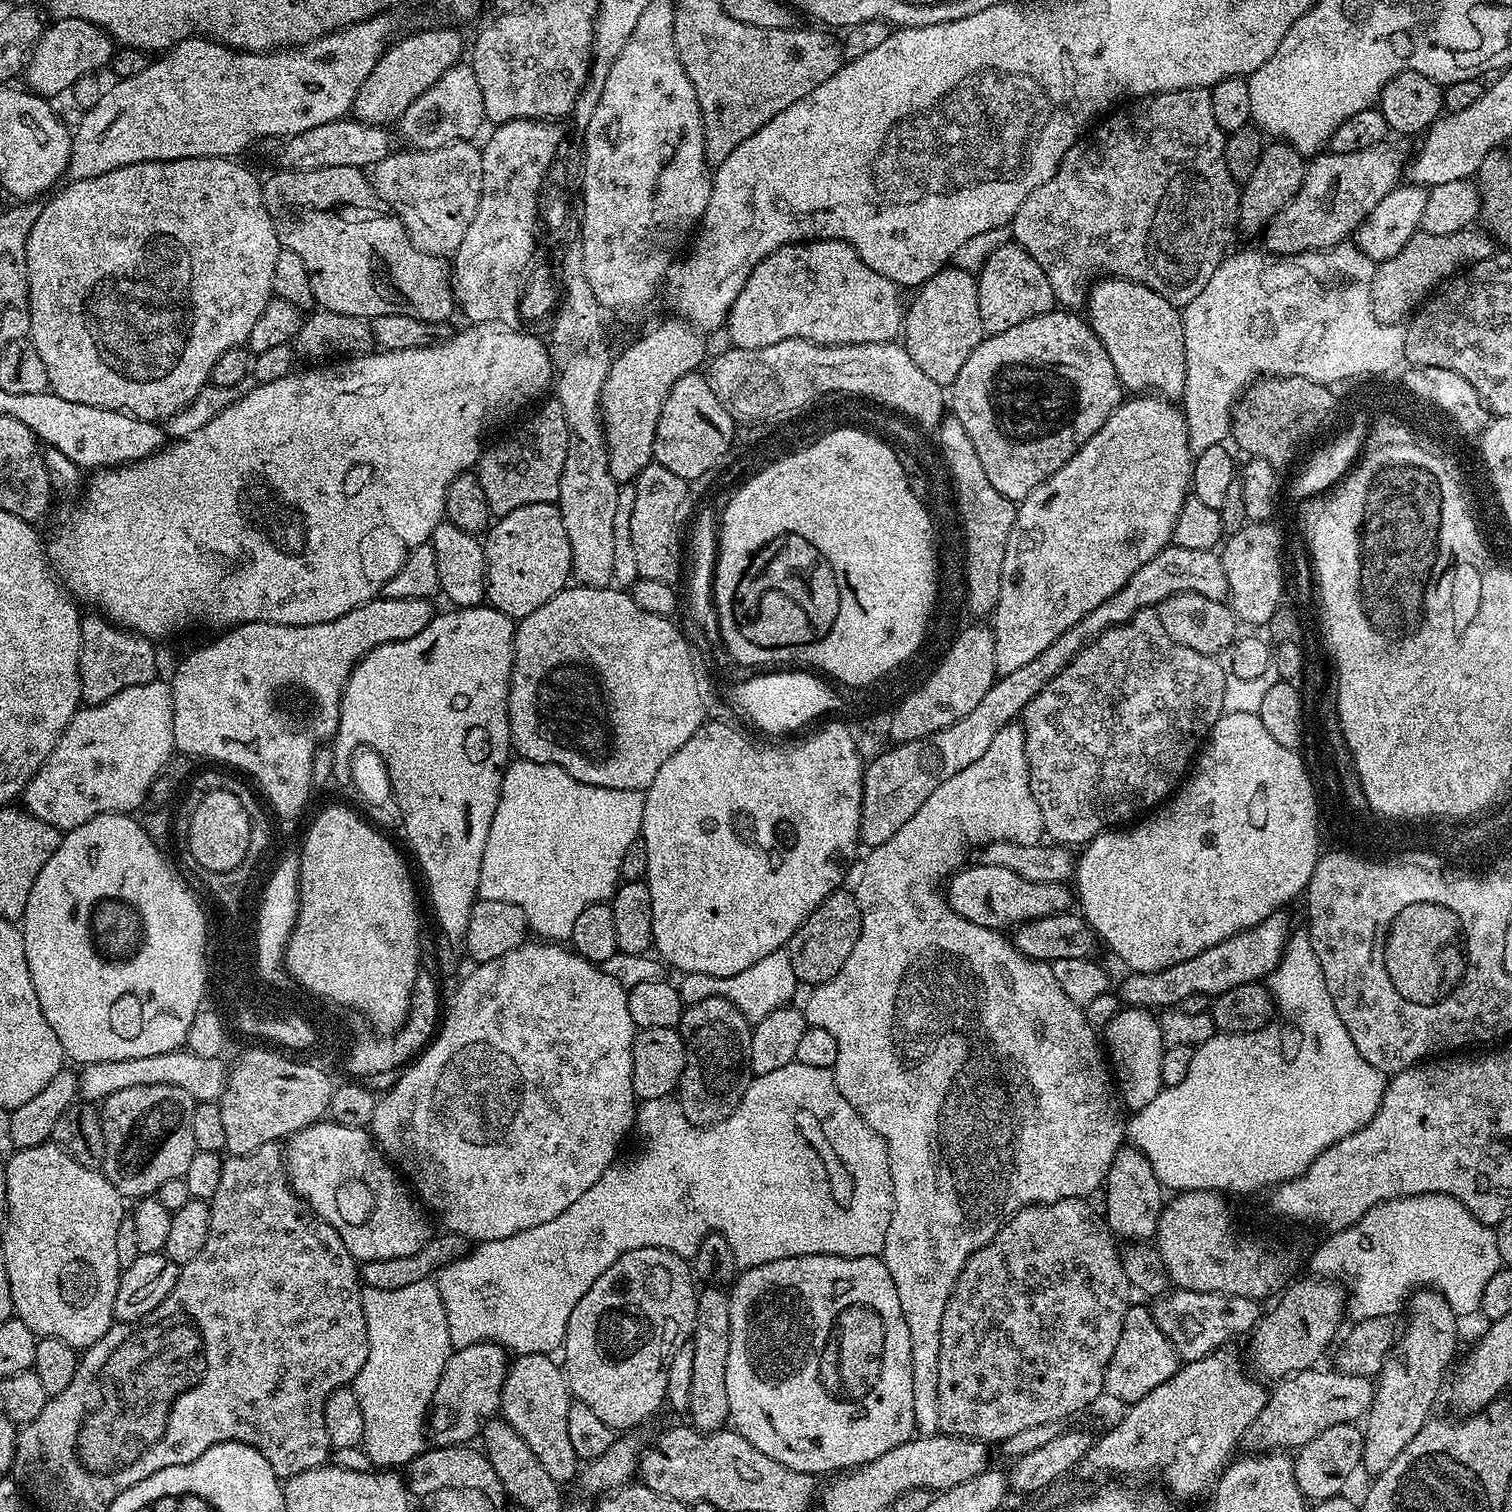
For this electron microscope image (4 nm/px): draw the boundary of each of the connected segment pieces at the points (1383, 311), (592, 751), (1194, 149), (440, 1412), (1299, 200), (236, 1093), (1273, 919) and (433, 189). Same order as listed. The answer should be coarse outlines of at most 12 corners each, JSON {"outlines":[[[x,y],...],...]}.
{"outlines":[[[1418,231],[1376,264],[1374,318],[1403,325],[1494,254],[1487,232]],[[616,586],[516,624],[512,752],[647,790],[706,723],[688,640]],[[1209,89],[1101,119],[1018,206],[1056,304],[1186,305],[1238,232]],[[453,1351],[426,1420],[433,1445],[468,1446],[500,1412],[509,1353]],[[1388,146],[1317,155],[1264,229],[1289,256],[1343,244],[1401,180]],[[249,1047],[219,1098],[228,1156],[323,1121],[334,1087]],[[1270,914],[1198,958],[1129,971],[1120,1003],[1172,1010],[1263,981],[1294,931]],[[467,140],[393,151],[373,188],[410,242],[451,257],[482,194]]]}

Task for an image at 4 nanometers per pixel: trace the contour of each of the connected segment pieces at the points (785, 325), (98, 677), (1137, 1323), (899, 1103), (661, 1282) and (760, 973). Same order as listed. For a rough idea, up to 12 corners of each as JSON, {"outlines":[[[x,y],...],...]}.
{"outlines":[[[841,240],[754,266],[737,348],[887,344],[902,292]],[[80,617],[80,698],[157,679],[151,639]],[[1133,1303],[1104,1391],[1137,1404],[1182,1366],[1151,1307]],[[998,730],[871,849],[802,1004],[886,1142],[914,1422],[942,1314],[1018,1210],[1126,1140],[1051,963],[949,906],[1045,839]],[[630,1250],[582,1294],[568,1391],[606,1426],[665,1407],[697,1281]],[[787,947],[730,978],[685,972],[685,1005],[721,996],[749,1022],[791,1005]]]}

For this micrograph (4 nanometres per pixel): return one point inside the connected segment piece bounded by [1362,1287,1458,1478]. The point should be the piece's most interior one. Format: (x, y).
(1411, 1377)

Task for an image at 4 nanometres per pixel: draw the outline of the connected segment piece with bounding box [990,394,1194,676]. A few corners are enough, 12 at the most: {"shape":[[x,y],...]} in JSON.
{"shape":[[1136,394],[1019,501],[1000,676],[1172,543],[1183,411]]}

